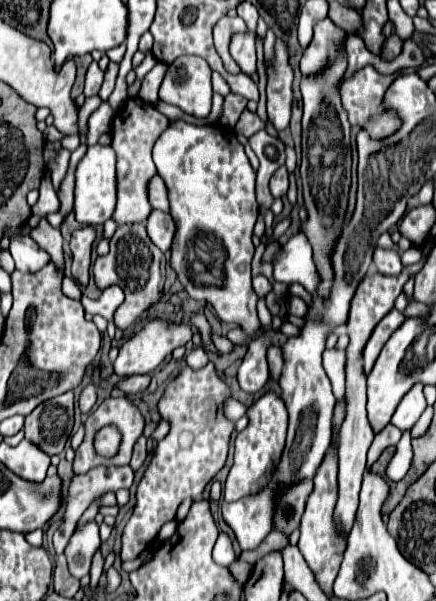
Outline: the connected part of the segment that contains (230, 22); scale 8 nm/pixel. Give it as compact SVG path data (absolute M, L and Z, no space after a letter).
M222 17L218 23L216 23L216 27L214 27L214 45L216 45L216 51L218 51L218 55L222 57L222 61L224 61L224 67L226 67L226 71L228 73L240 73L240 69L238 69L238 65L236 65L236 61L232 59L232 55L230 55L230 51L228 51L228 47L230 47L230 41L232 41L232 35L236 35L236 33L244 33L244 31L248 31L246 29L246 23L240 19L240 17Z

